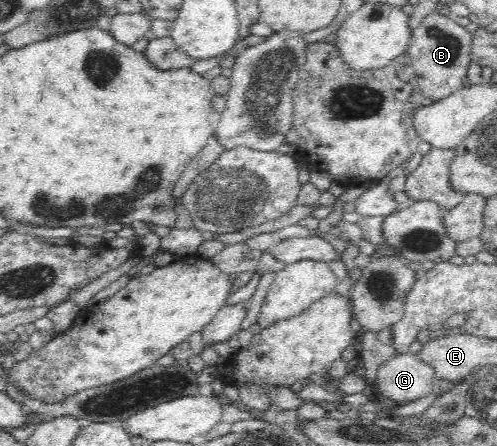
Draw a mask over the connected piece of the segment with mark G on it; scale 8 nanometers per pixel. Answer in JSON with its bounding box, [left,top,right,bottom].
[377,354,434,404]

